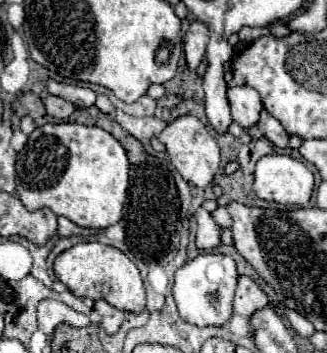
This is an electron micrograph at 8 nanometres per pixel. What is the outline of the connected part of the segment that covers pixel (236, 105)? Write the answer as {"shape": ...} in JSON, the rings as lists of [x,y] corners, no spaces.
{"shape":[[[253,89],[253,95],[241,95],[241,99],[229,99],[231,103],[231,115],[233,119],[241,119],[239,123],[243,129],[249,129],[259,123],[259,113],[263,109],[259,93]]]}

